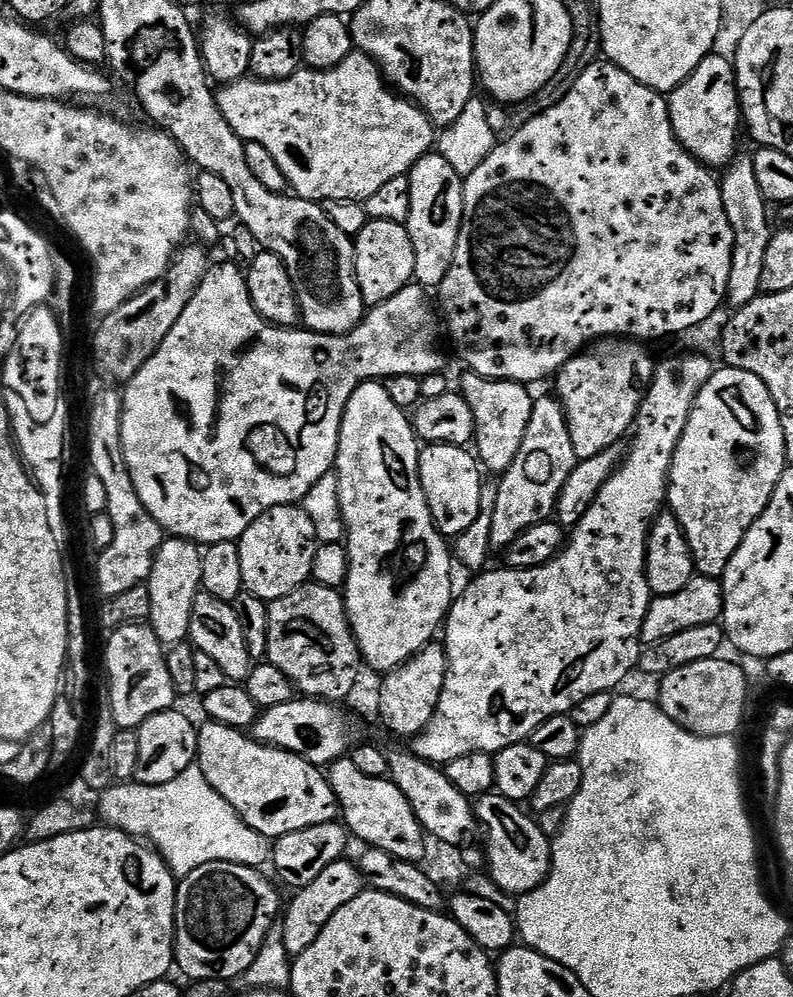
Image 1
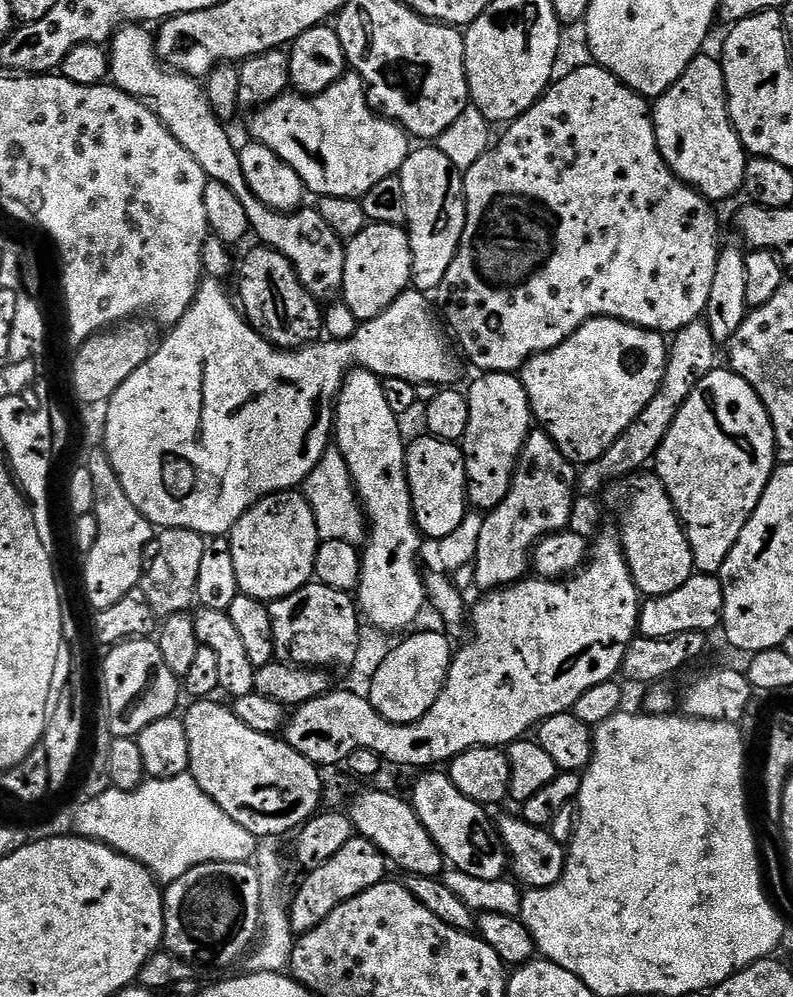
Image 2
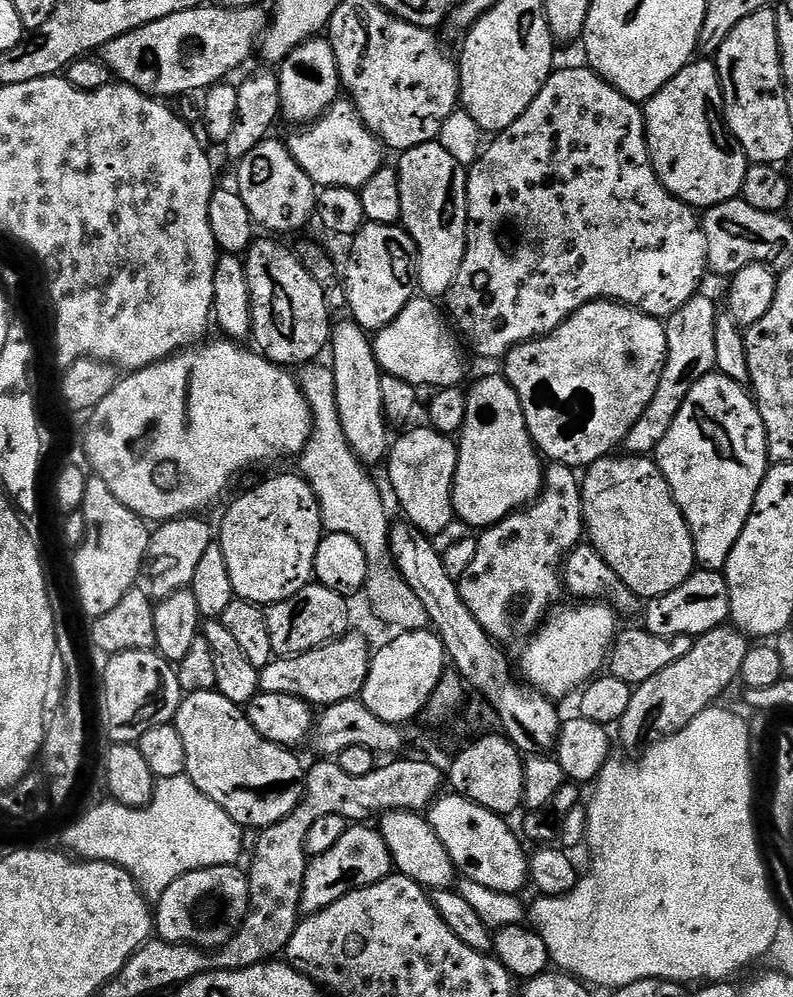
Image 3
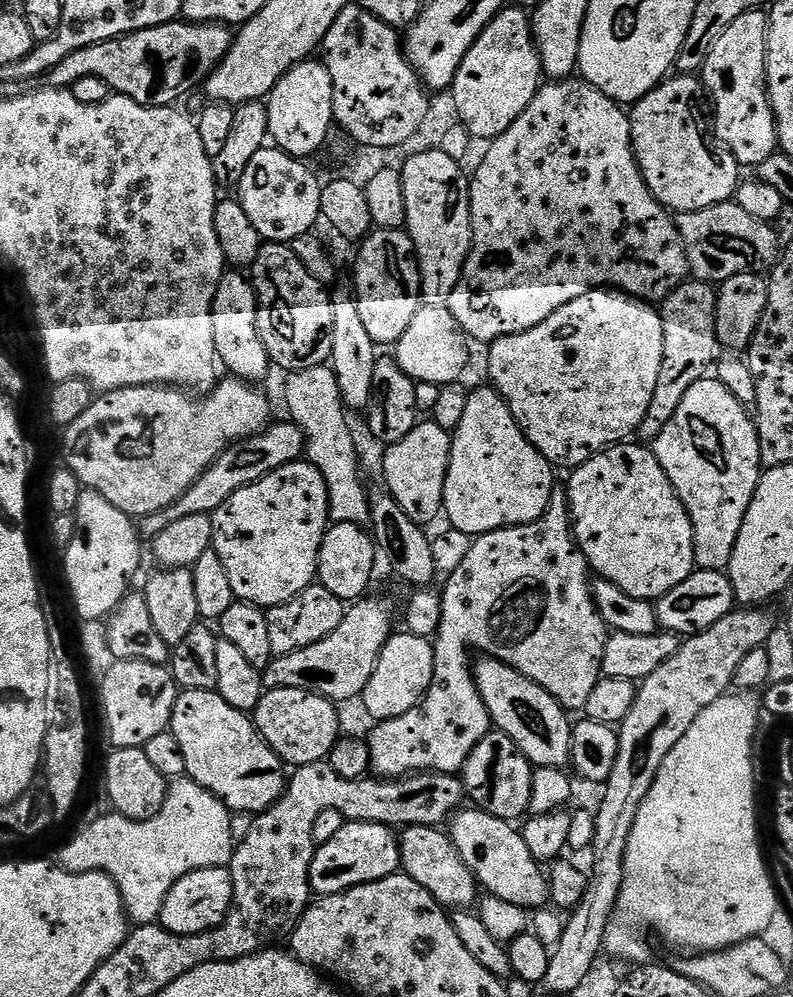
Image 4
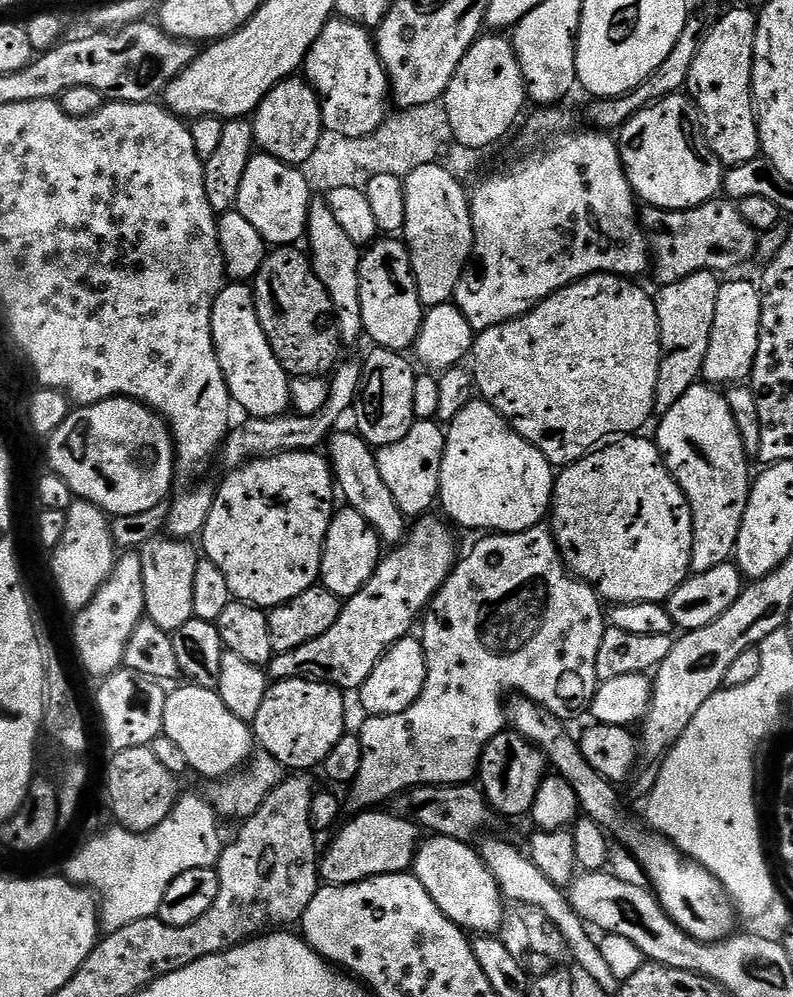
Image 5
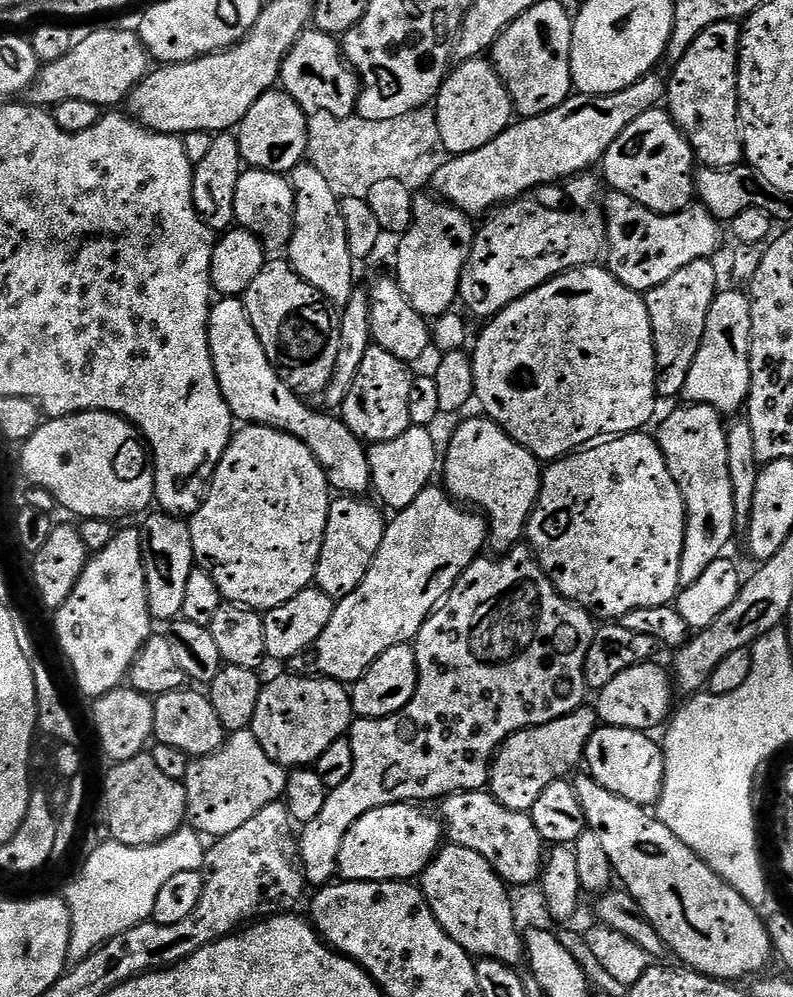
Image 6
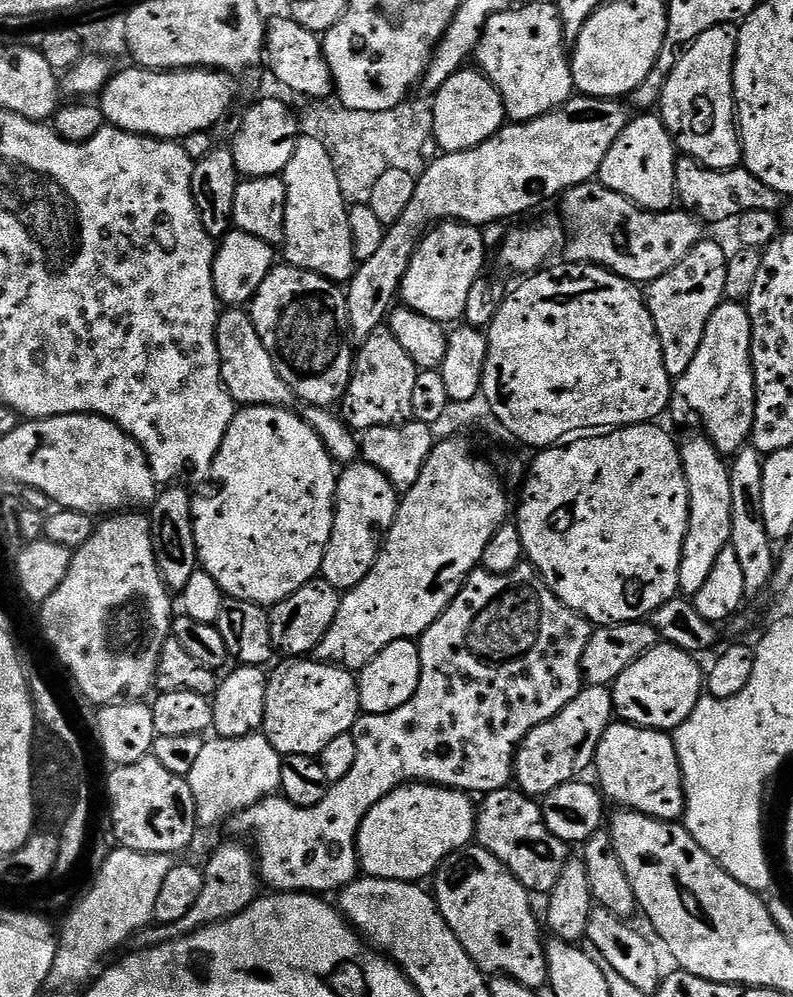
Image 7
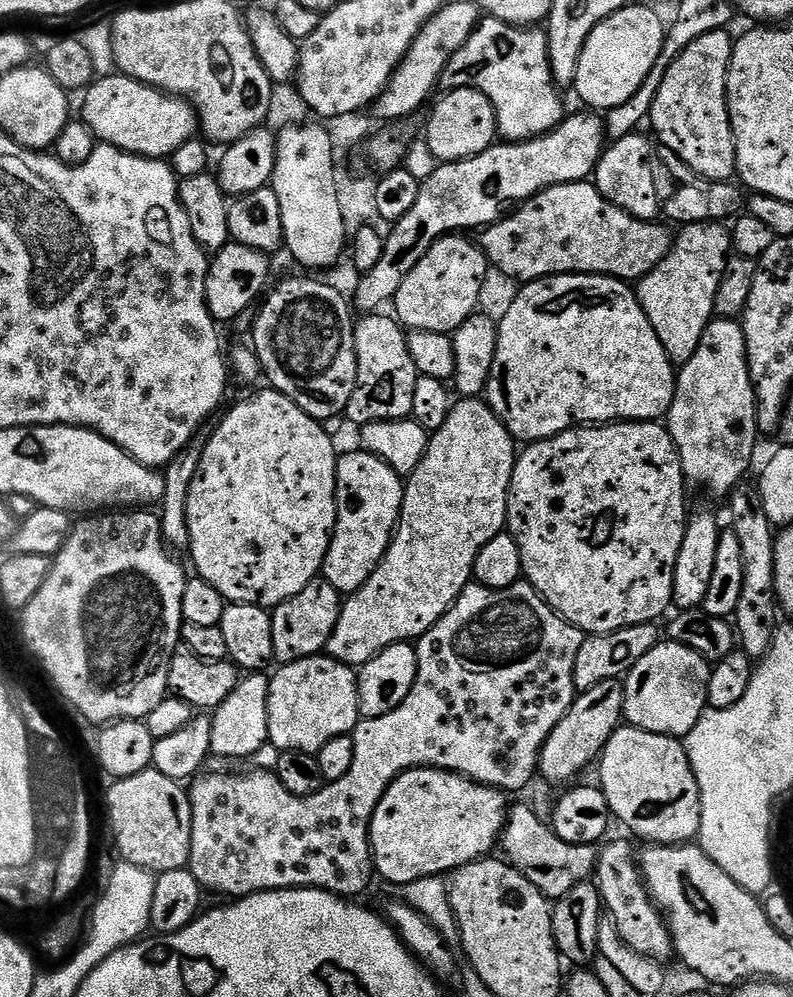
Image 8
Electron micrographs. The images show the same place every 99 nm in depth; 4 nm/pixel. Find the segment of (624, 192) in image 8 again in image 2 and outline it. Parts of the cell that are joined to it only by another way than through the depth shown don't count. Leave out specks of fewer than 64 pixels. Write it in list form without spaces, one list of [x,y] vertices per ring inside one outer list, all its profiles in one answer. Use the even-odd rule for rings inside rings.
[[[715,55],[695,56],[678,82],[655,97],[651,109],[656,148],[666,166],[682,183],[696,189],[709,202],[728,200],[743,189],[750,157],[732,125],[724,71]]]

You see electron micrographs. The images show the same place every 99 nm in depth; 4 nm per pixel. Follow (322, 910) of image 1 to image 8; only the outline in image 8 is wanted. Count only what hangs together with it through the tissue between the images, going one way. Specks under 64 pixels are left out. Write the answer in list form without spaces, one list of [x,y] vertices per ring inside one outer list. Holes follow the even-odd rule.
[[[412,768],[408,772],[403,772],[396,781],[391,784],[382,794],[382,798],[376,804],[376,809],[372,812],[372,820],[368,823],[368,846],[372,849],[372,867],[375,875],[384,880],[389,880],[392,884],[403,886],[421,880],[427,876],[440,876],[451,873],[453,868],[460,868],[463,864],[470,863],[471,860],[478,860],[489,855],[492,843],[501,839],[506,823],[506,807],[504,808],[505,793],[499,788],[490,788],[487,784],[478,784],[475,780],[470,780],[459,772],[448,772],[445,768]]]

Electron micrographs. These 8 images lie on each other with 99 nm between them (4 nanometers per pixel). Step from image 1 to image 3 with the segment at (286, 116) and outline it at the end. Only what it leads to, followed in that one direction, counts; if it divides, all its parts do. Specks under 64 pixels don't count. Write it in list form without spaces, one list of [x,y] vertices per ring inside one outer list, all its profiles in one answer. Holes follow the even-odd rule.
[[[337,98],[311,125],[303,129],[301,136],[286,140],[286,147],[294,162],[306,170],[306,174],[320,188],[363,188],[380,168],[385,167],[386,149],[378,137],[364,125],[356,107],[347,98]]]

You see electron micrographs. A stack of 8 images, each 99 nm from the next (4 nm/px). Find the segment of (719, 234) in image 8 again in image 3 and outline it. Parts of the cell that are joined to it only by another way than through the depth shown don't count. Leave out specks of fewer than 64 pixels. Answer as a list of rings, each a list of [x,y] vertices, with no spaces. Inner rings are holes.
[[[697,294],[679,308],[672,316],[667,317],[668,357],[658,382],[658,390],[654,390],[654,398],[646,410],[642,410],[642,418],[634,422],[634,426],[626,434],[623,447],[634,456],[648,456],[655,453],[656,448],[666,438],[666,430],[674,426],[674,418],[678,418],[678,410],[682,410],[682,402],[686,402],[686,394],[702,377],[709,375],[716,367],[714,358],[714,330],[718,309],[710,297]]]

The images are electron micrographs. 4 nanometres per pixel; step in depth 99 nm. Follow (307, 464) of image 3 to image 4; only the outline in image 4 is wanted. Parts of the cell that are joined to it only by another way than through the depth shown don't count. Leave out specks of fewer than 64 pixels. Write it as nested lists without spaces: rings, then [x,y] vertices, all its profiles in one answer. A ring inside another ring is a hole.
[[[328,364],[287,373],[284,380],[284,404],[291,423],[304,429],[306,459],[322,474],[328,491],[328,515],[338,524],[367,525],[370,520],[369,489],[360,477],[360,460],[356,457],[356,440],[348,425],[344,399],[338,390],[336,372]]]

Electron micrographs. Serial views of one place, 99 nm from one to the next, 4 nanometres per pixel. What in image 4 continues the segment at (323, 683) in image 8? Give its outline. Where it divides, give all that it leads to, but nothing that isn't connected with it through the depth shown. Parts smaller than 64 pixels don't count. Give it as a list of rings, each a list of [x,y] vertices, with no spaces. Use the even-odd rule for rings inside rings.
[[[269,688],[254,713],[256,731],[288,766],[327,761],[342,735],[337,705],[325,696],[293,688]]]

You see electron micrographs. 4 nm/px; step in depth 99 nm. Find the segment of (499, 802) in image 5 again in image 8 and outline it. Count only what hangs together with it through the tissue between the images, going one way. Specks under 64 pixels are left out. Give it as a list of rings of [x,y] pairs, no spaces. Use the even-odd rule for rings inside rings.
[[[619,679],[598,682],[598,686],[583,689],[540,748],[539,775],[541,772],[552,784],[574,779],[591,760],[593,763],[599,757],[606,741],[621,727],[623,715],[624,686]]]

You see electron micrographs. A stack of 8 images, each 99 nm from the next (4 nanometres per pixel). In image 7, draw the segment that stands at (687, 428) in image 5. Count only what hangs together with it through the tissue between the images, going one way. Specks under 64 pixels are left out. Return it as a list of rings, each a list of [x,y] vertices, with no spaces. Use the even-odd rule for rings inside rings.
[[[703,434],[681,443],[679,450],[688,487],[688,529],[680,559],[680,592],[685,597],[695,598],[698,590],[706,586],[706,578],[710,578],[710,570],[714,570],[718,554],[722,554],[731,541],[731,474],[725,457]]]

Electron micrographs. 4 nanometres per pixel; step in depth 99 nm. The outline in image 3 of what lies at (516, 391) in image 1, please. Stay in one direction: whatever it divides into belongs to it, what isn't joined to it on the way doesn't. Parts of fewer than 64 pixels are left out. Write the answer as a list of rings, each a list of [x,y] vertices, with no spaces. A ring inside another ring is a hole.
[[[503,374],[484,376],[471,389],[467,389],[466,418],[458,433],[458,462],[456,477],[452,483],[452,511],[459,523],[467,524],[469,529],[491,528],[499,520],[505,520],[514,512],[519,512],[532,503],[544,487],[544,469],[541,453],[533,444],[526,418],[522,414],[522,402]]]

